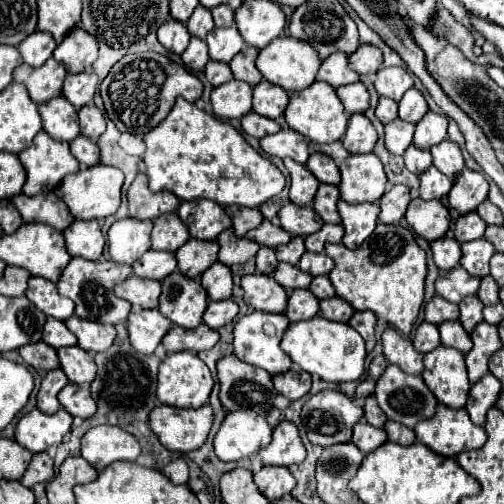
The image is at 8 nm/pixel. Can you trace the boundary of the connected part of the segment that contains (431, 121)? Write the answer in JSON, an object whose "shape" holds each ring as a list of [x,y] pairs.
{"shape":[[[427,112],[417,124],[415,124],[415,136],[413,144],[417,148],[429,150],[431,146],[439,144],[441,140],[447,138],[447,118],[435,112]]]}

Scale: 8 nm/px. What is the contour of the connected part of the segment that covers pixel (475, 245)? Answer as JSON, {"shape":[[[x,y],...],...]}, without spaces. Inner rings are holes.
{"shape":[[[485,238],[473,240],[473,242],[465,242],[461,244],[463,256],[461,256],[461,266],[471,272],[471,276],[483,278],[489,274],[489,258],[495,254],[495,248],[491,242],[487,242]]]}

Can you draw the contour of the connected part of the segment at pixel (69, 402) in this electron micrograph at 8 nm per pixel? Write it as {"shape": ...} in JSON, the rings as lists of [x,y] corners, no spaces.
{"shape":[[[67,384],[67,386],[61,390],[59,402],[61,402],[61,406],[63,406],[69,414],[79,416],[79,418],[83,418],[83,420],[95,414],[95,400],[93,400],[91,390],[89,390],[87,384],[83,384],[83,386]]]}

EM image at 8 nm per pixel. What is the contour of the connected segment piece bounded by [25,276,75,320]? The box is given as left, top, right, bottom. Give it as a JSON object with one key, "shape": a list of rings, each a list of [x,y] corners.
{"shape":[[[31,276],[29,278],[29,288],[25,292],[25,296],[45,314],[57,320],[67,320],[69,316],[73,316],[75,304],[69,298],[59,296],[57,286],[45,278],[39,276]]]}

